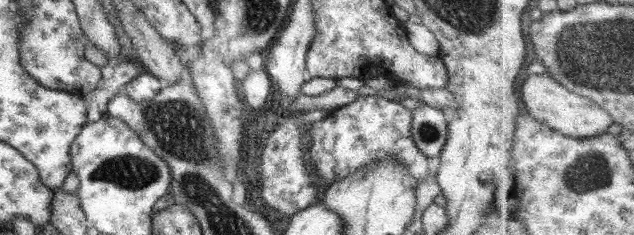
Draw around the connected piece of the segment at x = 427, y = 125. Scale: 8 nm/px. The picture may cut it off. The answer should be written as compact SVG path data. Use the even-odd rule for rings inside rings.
M423 104L412 111L411 137L427 157L439 157L446 144L448 123L442 110Z

